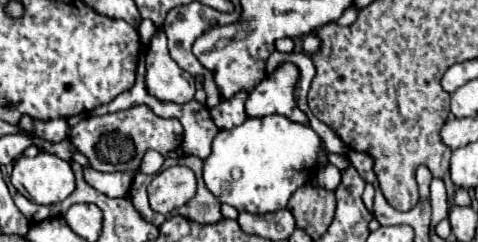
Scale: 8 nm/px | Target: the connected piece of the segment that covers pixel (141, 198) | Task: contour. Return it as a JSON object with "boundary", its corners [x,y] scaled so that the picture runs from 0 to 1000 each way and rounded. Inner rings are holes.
{"boundary":[[[285,719],[285,727],[280,727],[280,744],[276,744],[276,769],[272,769],[268,810],[272,810],[276,843],[280,843],[280,851],[285,851],[285,868],[297,884],[297,901],[301,901],[301,909],[318,917],[322,934],[335,934],[339,917],[347,917],[347,909],[351,909],[351,893],[322,876],[322,868],[314,860],[314,843],[310,843],[305,777],[310,777],[310,760],[318,752],[318,736],[322,736],[322,727],[310,727],[310,719]]]}

